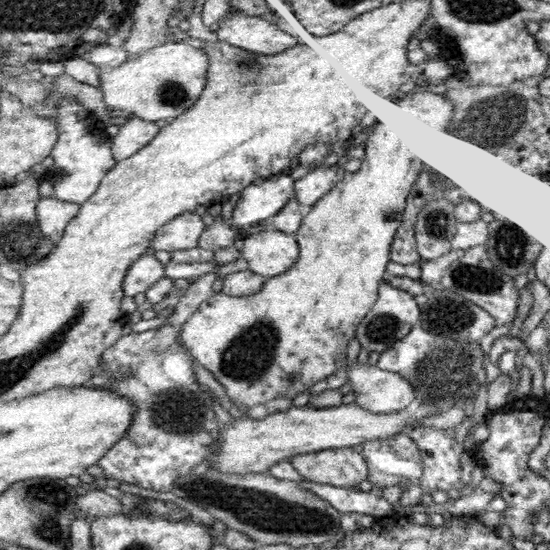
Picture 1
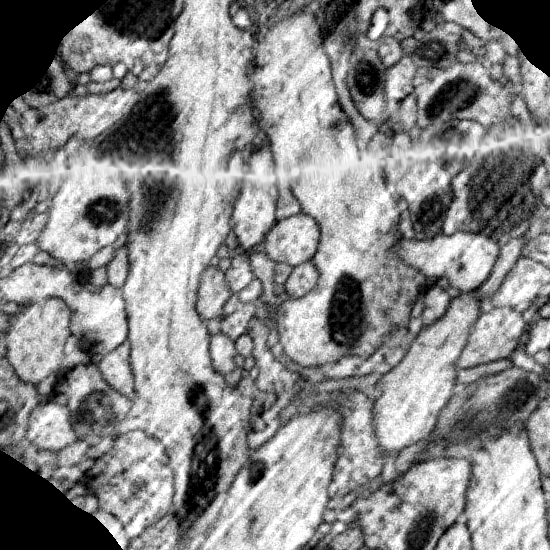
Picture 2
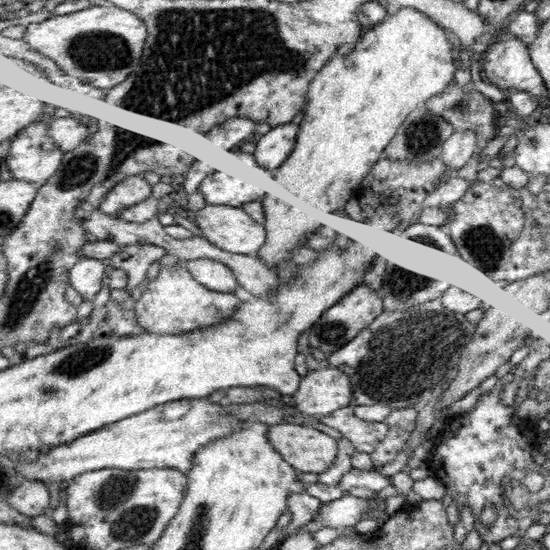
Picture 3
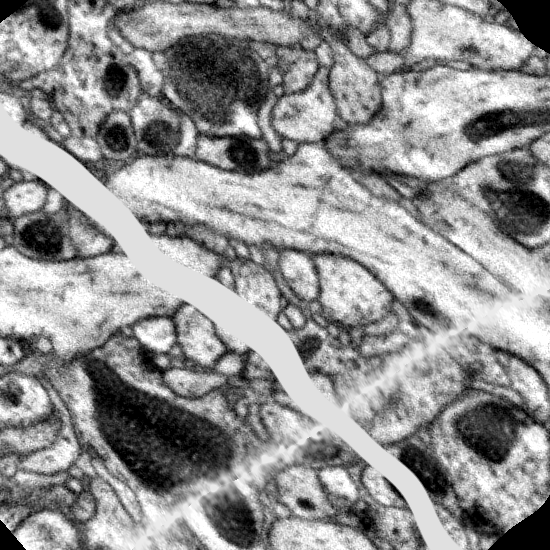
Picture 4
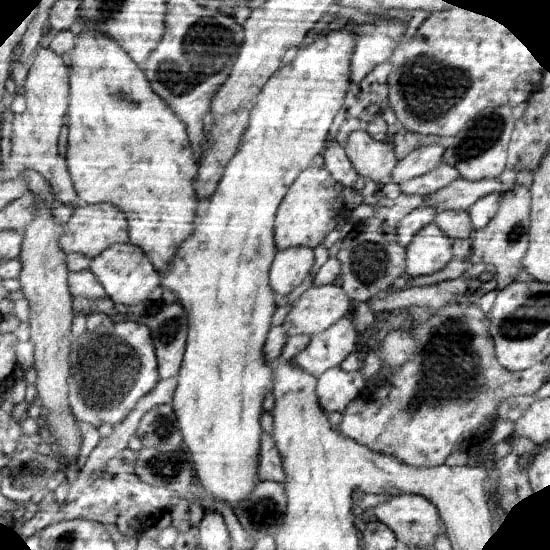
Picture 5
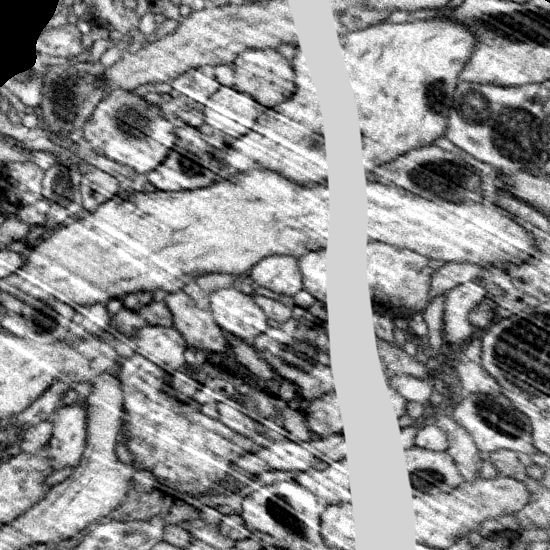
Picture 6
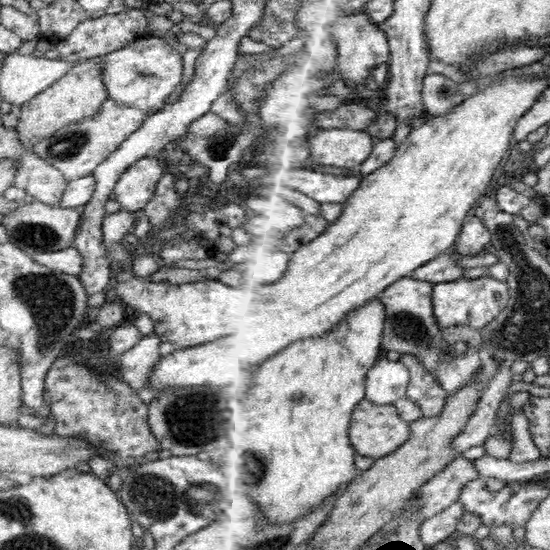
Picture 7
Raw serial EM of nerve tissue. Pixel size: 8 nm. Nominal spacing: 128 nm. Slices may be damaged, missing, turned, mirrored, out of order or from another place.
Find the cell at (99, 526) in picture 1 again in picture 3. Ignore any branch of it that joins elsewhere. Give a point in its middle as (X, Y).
(111, 511)

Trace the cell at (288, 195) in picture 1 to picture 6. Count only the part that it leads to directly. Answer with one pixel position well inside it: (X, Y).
(197, 326)

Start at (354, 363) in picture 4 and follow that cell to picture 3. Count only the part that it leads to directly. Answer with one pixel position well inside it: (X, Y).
(136, 259)

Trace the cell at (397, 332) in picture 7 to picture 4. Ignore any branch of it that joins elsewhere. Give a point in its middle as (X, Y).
(246, 153)

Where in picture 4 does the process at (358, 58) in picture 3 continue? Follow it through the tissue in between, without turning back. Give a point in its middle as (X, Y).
(75, 304)

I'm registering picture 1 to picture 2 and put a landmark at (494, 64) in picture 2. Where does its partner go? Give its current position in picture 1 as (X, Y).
(539, 290)

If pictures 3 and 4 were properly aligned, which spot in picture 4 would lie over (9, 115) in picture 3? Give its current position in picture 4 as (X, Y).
(317, 539)

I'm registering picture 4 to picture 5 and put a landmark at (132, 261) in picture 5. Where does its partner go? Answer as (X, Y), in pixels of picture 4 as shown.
(321, 118)

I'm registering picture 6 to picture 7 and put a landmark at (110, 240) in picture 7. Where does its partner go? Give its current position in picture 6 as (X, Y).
(437, 379)

